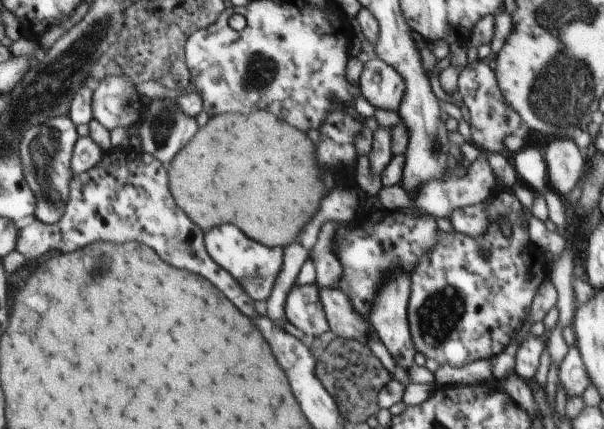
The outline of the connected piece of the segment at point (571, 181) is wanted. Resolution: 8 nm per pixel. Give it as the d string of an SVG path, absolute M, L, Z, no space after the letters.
M556 139L546 147L545 153L550 183L560 195L569 194L585 174L585 151L580 150L574 140Z

